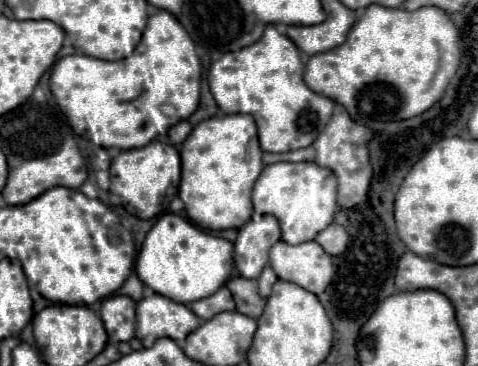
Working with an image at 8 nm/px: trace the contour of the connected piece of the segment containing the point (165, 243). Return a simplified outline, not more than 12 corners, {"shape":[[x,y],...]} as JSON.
{"shape":[[177,214],[153,224],[135,264],[179,304],[229,280],[233,244]]}

